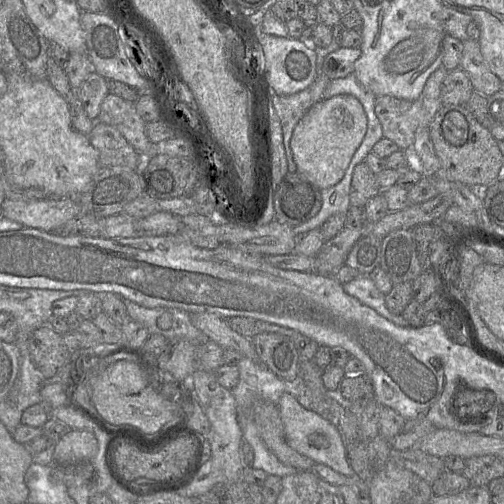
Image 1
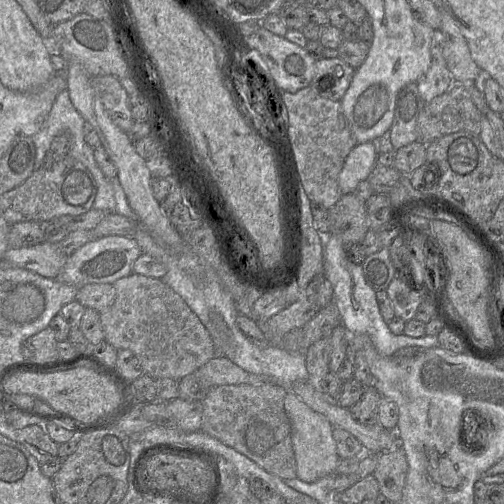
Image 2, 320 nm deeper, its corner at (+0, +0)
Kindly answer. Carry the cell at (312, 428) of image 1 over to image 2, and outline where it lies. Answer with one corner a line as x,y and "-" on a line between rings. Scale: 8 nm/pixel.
288,390
284,399
284,410
291,424
291,438
296,461
297,478
312,483
327,476
335,475
340,457
333,438
333,426
325,416
311,409
295,393

